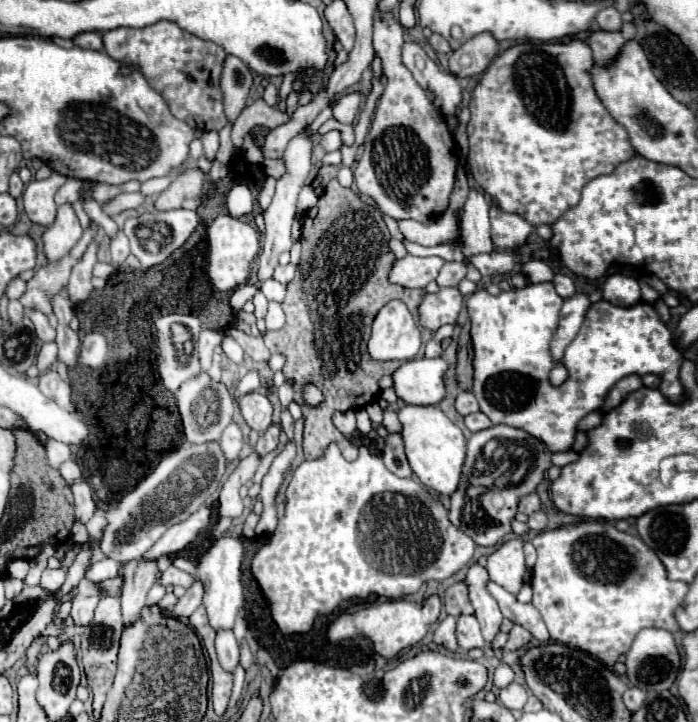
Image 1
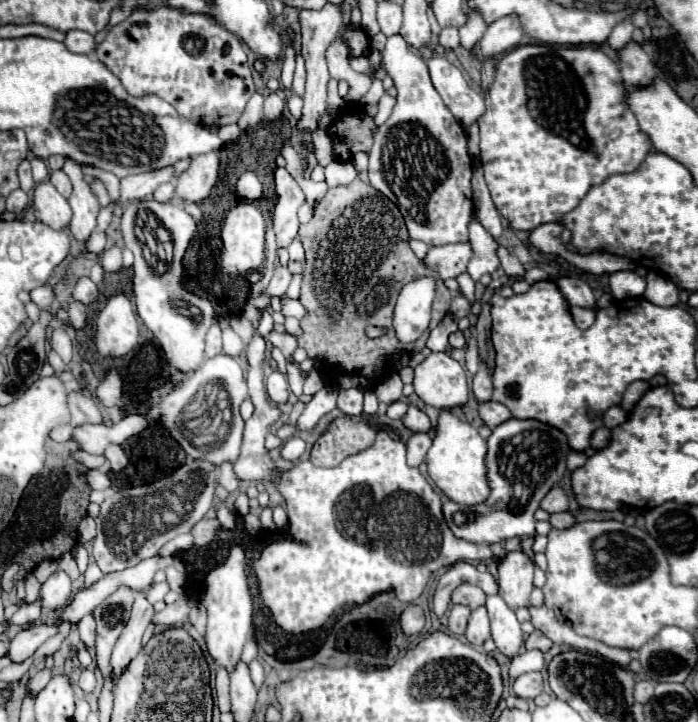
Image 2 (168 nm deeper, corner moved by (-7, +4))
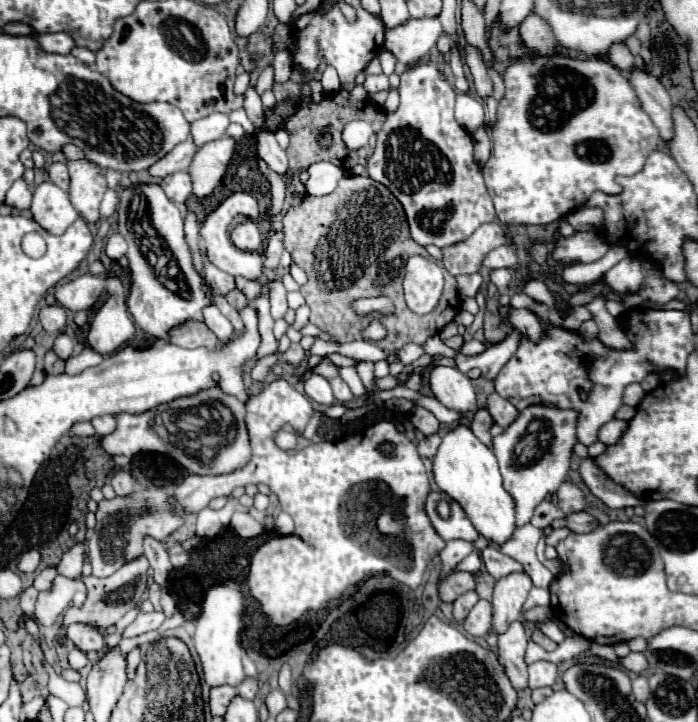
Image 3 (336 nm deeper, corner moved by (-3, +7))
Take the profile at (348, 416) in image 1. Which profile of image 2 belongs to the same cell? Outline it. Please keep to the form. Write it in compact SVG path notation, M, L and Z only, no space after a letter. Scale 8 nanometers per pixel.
M361 389L339 391L337 409L349 417L359 417L363 413L363 391Z

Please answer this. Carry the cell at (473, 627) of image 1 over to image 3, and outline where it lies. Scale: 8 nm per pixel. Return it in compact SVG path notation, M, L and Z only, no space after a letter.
M479 600L473 606L473 610L469 612L469 616L465 618L463 628L465 628L465 632L469 632L475 638L487 636L489 628L491 628L491 602Z

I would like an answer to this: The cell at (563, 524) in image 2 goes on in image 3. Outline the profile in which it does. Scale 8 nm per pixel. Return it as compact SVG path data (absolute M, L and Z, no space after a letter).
M587 512L569 514L565 520L567 520L567 528L573 530L573 532L593 532L593 528L599 528L597 518L593 518Z

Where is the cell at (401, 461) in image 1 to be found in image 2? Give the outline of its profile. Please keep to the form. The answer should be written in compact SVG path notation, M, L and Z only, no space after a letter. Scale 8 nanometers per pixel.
M413 433L407 441L407 463L409 467L419 467L425 459L427 449L431 447L431 435L427 433Z

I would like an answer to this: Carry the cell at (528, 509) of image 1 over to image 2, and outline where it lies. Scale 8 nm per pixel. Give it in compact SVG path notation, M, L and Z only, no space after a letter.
M553 487L553 491L549 491L545 495L545 499L541 501L541 509L545 509L547 513L559 513L559 511L567 511L569 509L569 499L563 493L561 487Z

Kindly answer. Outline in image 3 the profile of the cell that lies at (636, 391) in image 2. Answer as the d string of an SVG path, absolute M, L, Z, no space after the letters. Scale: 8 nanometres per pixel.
M629 384L625 388L625 392L623 392L623 402L627 406L637 406L643 396L645 396L645 392L643 392L643 388L639 384Z

